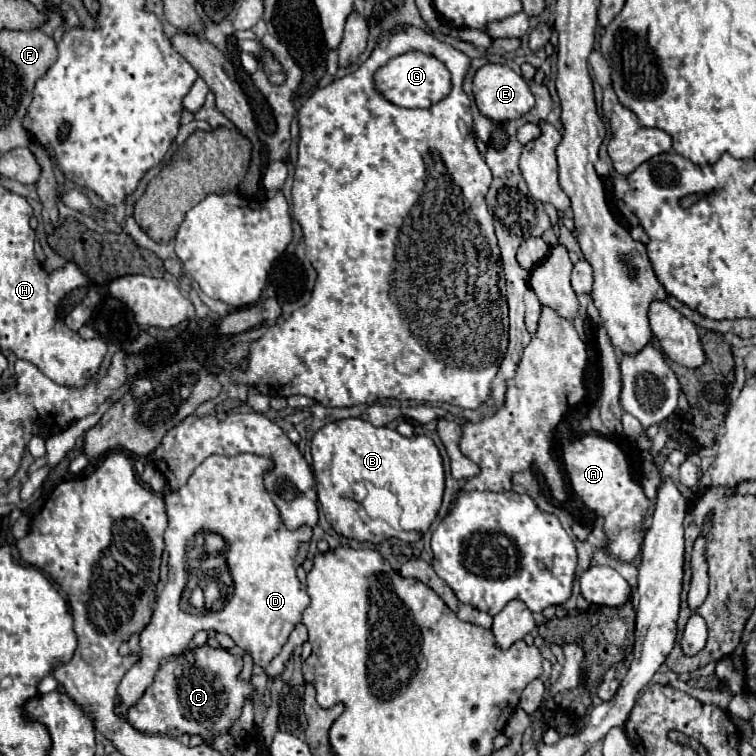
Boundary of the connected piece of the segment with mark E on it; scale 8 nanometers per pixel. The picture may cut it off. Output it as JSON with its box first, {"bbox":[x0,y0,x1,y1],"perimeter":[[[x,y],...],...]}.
{"bbox":[472,63,534,123],"perimeter":[[[486,63],[486,65],[482,65],[474,75],[472,91],[474,91],[474,99],[476,99],[476,105],[482,111],[482,115],[486,115],[488,119],[492,119],[496,123],[518,119],[534,107],[534,95],[530,91],[528,83],[524,81],[524,77],[514,73],[504,63]]]}

